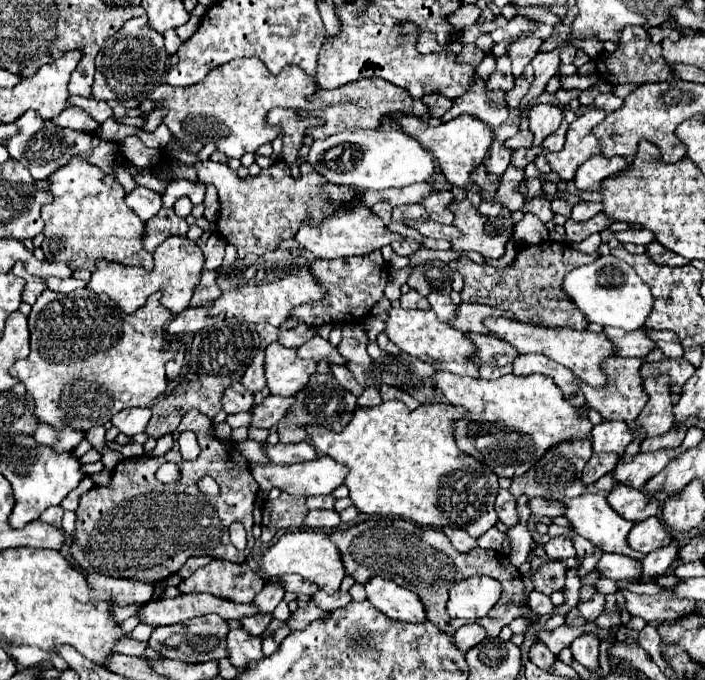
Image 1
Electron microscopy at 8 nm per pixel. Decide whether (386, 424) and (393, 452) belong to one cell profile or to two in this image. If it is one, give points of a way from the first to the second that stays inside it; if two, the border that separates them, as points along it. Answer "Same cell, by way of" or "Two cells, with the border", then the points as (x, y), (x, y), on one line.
Same cell, by way of (387, 438)

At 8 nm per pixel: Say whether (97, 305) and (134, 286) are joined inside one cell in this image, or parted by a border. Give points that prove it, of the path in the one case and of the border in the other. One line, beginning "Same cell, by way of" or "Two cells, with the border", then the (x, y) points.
Two cells, with the border (87, 289), (95, 294), (103, 295), (105, 293), (118, 306), (118, 309), (121, 309), (121, 312), (125, 313)

